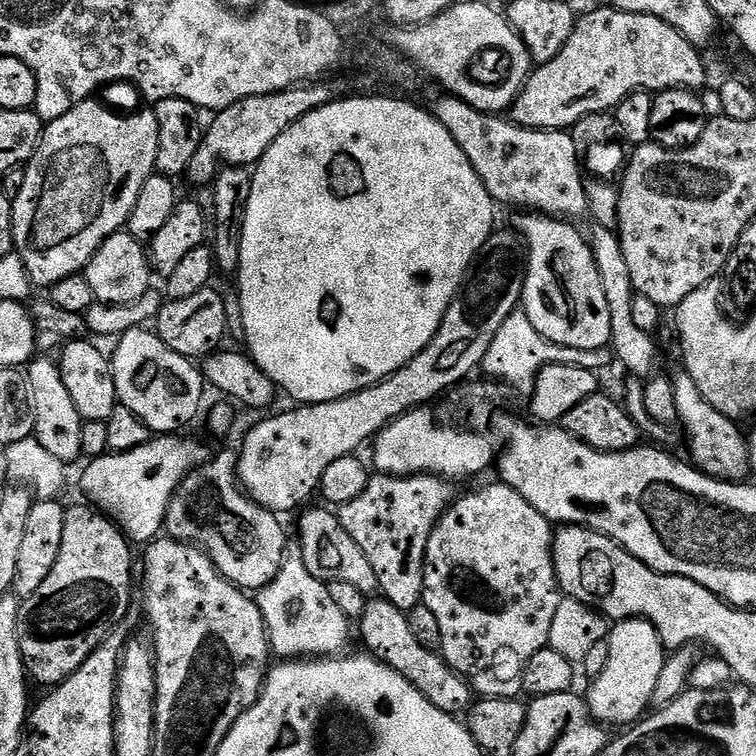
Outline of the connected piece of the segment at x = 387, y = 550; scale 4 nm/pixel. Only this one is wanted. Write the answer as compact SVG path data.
M376 474L352 502L339 505L338 515L346 534L366 554L378 578L383 599L407 614L424 595L424 559L430 534L440 515L452 505L454 493L443 476L385 476Z

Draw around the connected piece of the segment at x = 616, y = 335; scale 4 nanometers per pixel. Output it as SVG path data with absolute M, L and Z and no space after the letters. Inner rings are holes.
M593 227L590 243L592 253L598 266L598 274L602 278L602 290L606 293L606 306L610 306L610 326L612 338L610 347L615 359L626 371L632 372L633 377L648 378L657 371L656 359L660 352L656 349L656 336L653 333L641 330L634 323L634 304L632 302L633 290L630 282L630 270L626 267L626 258L622 258L622 246L619 235L613 234L607 228ZM656 368L656 369L655 369Z

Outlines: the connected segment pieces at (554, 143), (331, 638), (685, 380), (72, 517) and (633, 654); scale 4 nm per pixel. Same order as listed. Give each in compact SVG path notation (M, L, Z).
M440 94L430 104L430 111L450 130L450 138L458 142L458 150L466 154L497 205L513 204L524 208L520 210L557 218L589 215L585 177L580 176L581 153L574 146L571 131L524 128L503 115L480 112L451 94Z
M289 543L284 561L274 578L274 582L259 589L255 601L262 610L262 618L268 627L269 649L275 655L277 652L280 658L327 658L339 653L343 649L340 647L348 640L350 622L346 618L346 614L342 614L342 610L338 610L338 606L330 599L327 583L314 578L310 574L310 570L306 570L306 562L300 553L299 543Z
M683 370L677 371L677 376L671 377L674 390L674 403L678 406L677 421L679 427L684 427L684 432L688 435L688 452L691 463L699 468L701 472L706 472L710 476L715 476L718 480L729 482L740 482L750 467L748 459L748 442L745 433L740 433L741 425L737 421L731 420L726 414L714 410L706 398L698 391L698 385L694 383L694 378Z
M79 502L66 511L66 526L62 530L62 550L58 562L50 570L46 582L33 596L20 605L18 618L18 642L22 646L24 671L33 681L47 686L62 683L124 620L132 604L132 551L133 545L114 521L87 503Z
M639 618L613 623L606 639L606 666L602 674L598 674L589 683L592 685L589 686L588 692L586 691L588 710L593 718L605 726L631 726L649 711L648 704L653 703L652 695L662 674L666 649L652 623Z

